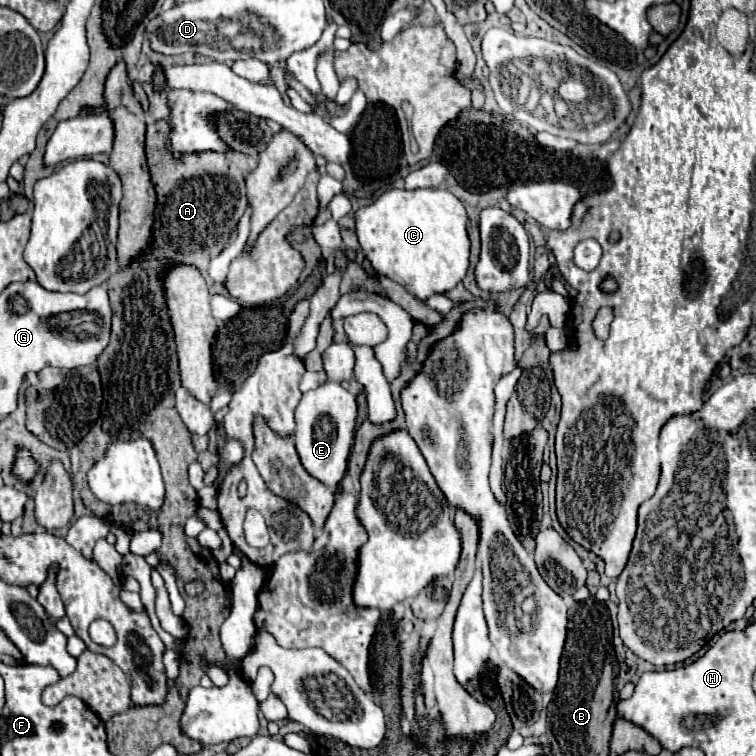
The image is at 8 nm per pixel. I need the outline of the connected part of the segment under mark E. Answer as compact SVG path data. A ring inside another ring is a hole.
M324 383L314 391L304 393L296 407L296 429L294 429L294 443L302 467L322 481L326 487L336 489L346 473L348 453L354 441L354 427L356 427L356 401L344 387L338 383Z

